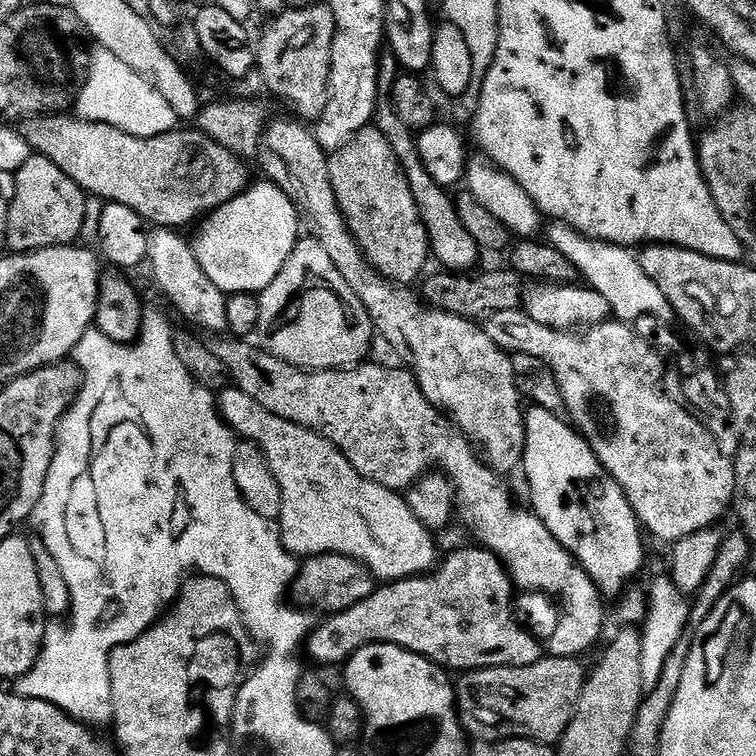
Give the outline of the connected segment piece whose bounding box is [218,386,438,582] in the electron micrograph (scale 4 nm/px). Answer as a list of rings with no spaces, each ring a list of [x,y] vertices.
[[[234,386],[219,393],[218,407],[224,423],[241,441],[257,444],[262,450],[271,479],[282,494],[282,514],[278,521],[280,537],[286,550],[293,556],[307,558],[327,552],[349,556],[366,565],[380,582],[423,576],[436,567],[437,537],[426,526],[422,526],[422,522],[418,522],[407,499],[401,493],[392,492],[386,486],[370,482],[370,478],[358,474],[358,470],[350,466],[348,459],[329,440],[294,422],[286,422],[286,418],[270,414],[270,410],[262,410],[262,406],[258,406],[250,394],[242,394],[242,390]]]

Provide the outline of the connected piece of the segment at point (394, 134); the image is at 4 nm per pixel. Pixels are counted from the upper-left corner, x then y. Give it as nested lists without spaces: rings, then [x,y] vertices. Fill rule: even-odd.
[[[381,55],[380,69],[378,70],[378,90],[380,91],[380,96],[384,98],[376,101],[374,124],[375,127],[380,129],[380,133],[388,139],[394,154],[398,154],[398,162],[404,167],[404,173],[410,182],[410,190],[418,202],[420,222],[428,235],[428,247],[435,263],[437,260],[441,264],[439,267],[449,273],[464,274],[476,268],[474,267],[476,259],[482,256],[482,250],[474,242],[470,230],[466,230],[466,226],[462,226],[462,220],[456,209],[456,201],[450,195],[449,189],[436,182],[431,177],[430,170],[426,170],[420,153],[417,133],[408,128],[406,122],[402,122],[402,118],[398,118],[391,99],[388,99],[392,95],[392,87],[396,77],[401,75],[401,72],[402,69],[399,62],[392,55]]]

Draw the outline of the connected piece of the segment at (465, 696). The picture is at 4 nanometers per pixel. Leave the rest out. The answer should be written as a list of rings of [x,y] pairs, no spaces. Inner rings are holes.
[[[545,655],[530,666],[517,668],[478,668],[465,672],[455,681],[456,709],[460,712],[460,725],[472,740],[499,742],[501,740],[536,740],[540,744],[555,745],[564,737],[566,726],[570,726],[576,713],[578,698],[584,689],[586,668],[579,659],[571,656]]]

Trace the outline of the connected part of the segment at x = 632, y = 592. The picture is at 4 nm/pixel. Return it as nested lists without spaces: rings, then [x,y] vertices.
[[[671,575],[656,576],[648,584],[648,596],[640,588],[635,586],[629,587],[625,591],[622,599],[619,601],[620,609],[617,610],[616,616],[624,626],[640,626],[644,620],[644,628],[639,629],[640,637],[642,638],[642,682],[645,689],[658,686],[658,678],[662,678],[662,666],[666,666],[666,658],[670,658],[670,654],[674,650],[674,646],[678,646],[680,640],[685,639],[684,627],[689,627],[690,617],[692,614],[692,604],[689,597],[683,592],[678,592],[673,589]]]

